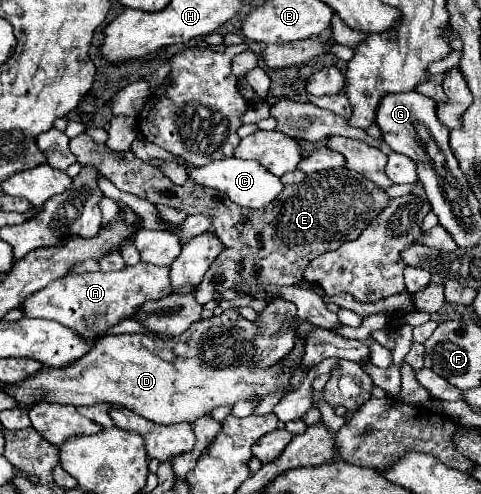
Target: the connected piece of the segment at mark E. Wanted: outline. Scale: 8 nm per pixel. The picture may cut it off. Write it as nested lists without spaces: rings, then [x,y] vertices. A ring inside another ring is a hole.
[[[88,135],[70,139],[70,151],[82,165],[98,167],[120,191],[142,197],[150,203],[166,203],[182,209],[188,215],[202,211],[210,217],[212,231],[226,245],[212,267],[206,271],[196,289],[198,303],[214,299],[214,291],[224,293],[236,285],[294,285],[302,279],[302,269],[318,255],[338,249],[342,243],[356,239],[368,223],[376,219],[388,205],[390,197],[366,177],[350,169],[330,169],[306,175],[302,183],[286,185],[282,193],[262,209],[238,207],[226,195],[204,187],[188,177],[184,185],[174,185],[164,173],[146,161],[134,157],[130,151],[112,153],[106,145],[94,143]]]

